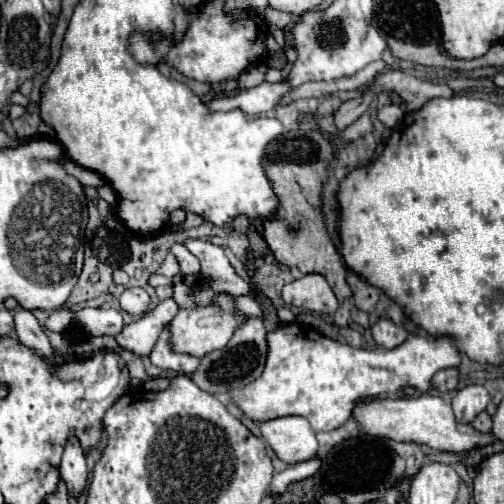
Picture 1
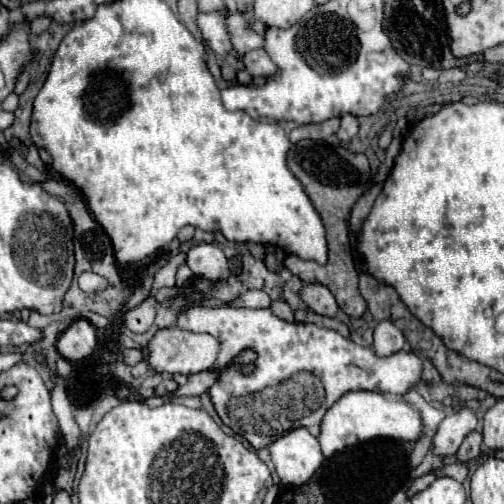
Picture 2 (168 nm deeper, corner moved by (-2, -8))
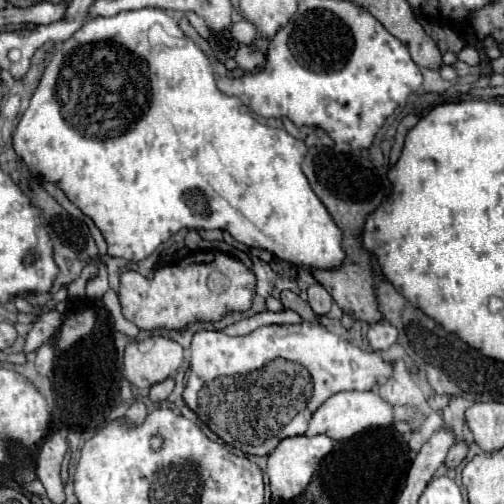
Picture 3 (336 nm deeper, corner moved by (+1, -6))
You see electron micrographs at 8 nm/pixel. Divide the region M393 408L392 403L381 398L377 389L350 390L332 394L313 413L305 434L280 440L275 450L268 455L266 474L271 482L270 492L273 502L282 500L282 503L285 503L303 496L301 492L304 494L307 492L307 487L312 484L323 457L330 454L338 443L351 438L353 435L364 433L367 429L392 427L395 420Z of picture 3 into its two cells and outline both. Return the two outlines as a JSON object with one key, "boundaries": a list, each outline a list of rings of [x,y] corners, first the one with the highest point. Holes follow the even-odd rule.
{"boundaries":[[[[377,389],[369,391],[342,391],[332,394],[329,399],[325,400],[317,411],[313,413],[309,428],[305,432],[307,436],[316,436],[326,434],[337,443],[351,438],[353,435],[359,435],[366,432],[367,429],[380,429],[380,427],[392,427],[395,416],[393,416],[394,406],[381,398]]],[[[326,434],[316,436],[296,435],[284,440],[280,440],[278,446],[268,455],[266,474],[271,482],[271,495],[273,502],[282,500],[285,503],[289,500],[303,496],[301,492],[307,492],[308,485],[312,484],[316,470],[318,469],[323,457],[330,454],[337,442],[331,440]]]]}

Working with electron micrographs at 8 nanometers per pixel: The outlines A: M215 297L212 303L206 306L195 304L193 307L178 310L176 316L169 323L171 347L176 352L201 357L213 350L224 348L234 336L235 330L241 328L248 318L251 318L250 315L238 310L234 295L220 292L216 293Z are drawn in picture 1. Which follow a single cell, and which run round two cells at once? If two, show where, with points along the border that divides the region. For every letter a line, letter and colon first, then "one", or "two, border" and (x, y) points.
A: one

